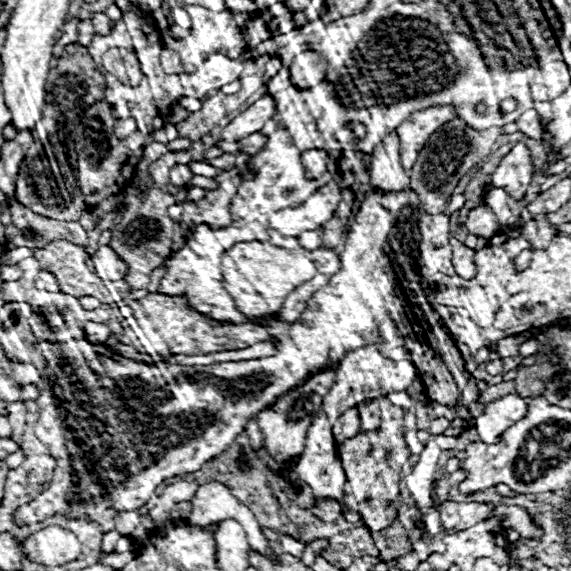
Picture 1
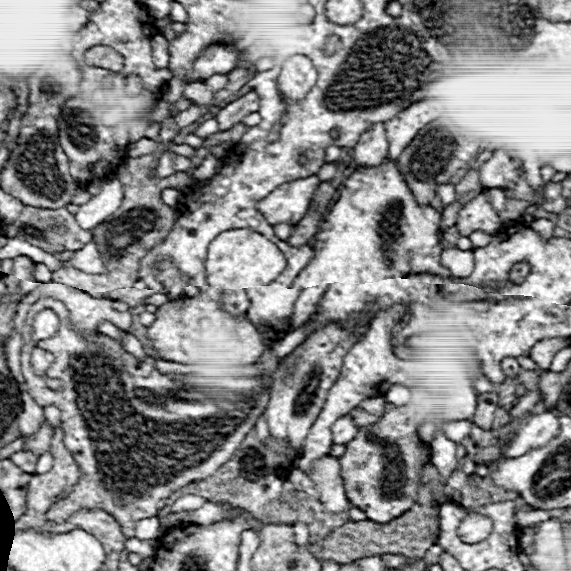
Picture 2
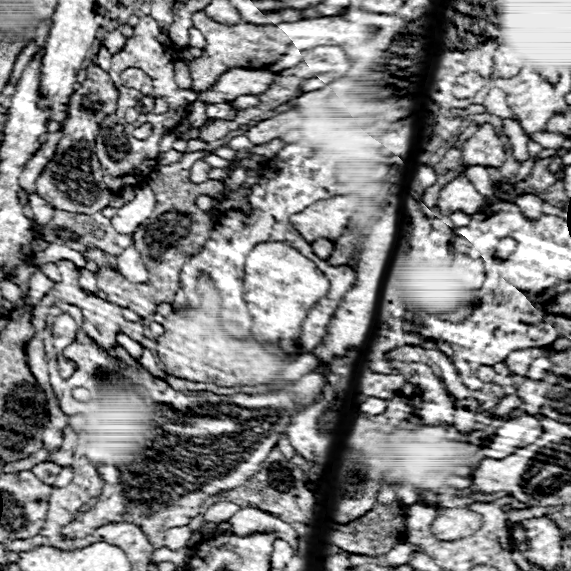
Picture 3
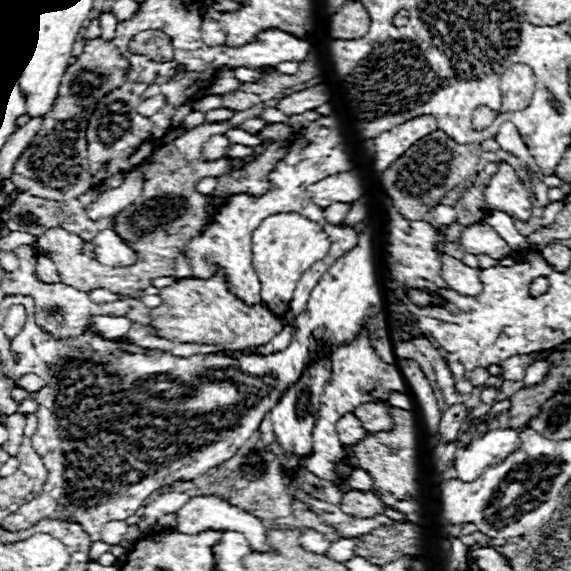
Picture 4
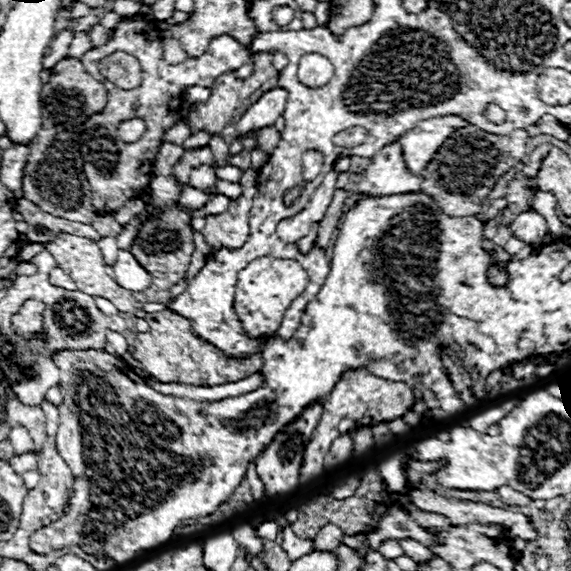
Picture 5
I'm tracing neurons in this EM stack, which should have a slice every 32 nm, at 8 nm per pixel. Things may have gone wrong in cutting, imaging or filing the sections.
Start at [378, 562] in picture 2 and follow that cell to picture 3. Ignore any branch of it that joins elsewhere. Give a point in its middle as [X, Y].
[334, 564]

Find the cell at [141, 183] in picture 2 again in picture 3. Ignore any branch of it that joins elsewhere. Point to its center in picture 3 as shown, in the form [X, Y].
[179, 225]

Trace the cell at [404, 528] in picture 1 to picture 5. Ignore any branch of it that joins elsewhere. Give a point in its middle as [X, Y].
[360, 514]

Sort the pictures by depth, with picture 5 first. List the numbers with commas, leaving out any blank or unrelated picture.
5, 1, 4, 3, 2

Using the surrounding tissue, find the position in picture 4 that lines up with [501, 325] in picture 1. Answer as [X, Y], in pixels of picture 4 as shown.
[508, 346]

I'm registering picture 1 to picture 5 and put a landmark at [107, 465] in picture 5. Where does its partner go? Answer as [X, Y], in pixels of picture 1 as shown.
[89, 442]

